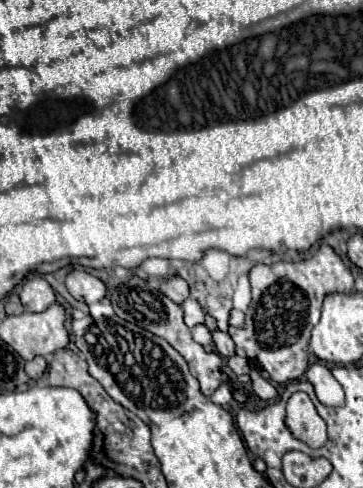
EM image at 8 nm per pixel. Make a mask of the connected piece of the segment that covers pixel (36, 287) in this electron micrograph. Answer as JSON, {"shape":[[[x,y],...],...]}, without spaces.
{"shape":[[[29,276],[23,282],[19,298],[21,298],[25,312],[43,312],[51,304],[55,304],[55,292],[51,284],[43,280],[43,276]]]}

